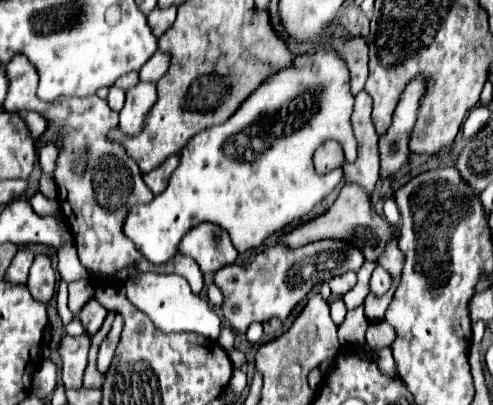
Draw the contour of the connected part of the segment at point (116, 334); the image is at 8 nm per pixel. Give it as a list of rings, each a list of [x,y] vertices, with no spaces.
[[[116,314],[114,324],[112,324],[112,328],[110,328],[106,340],[102,342],[100,352],[98,352],[98,370],[100,370],[100,374],[106,374],[106,370],[108,370],[110,364],[112,364],[114,350],[116,350],[116,344],[118,344],[118,340],[120,340],[120,332],[122,332],[122,316]]]

